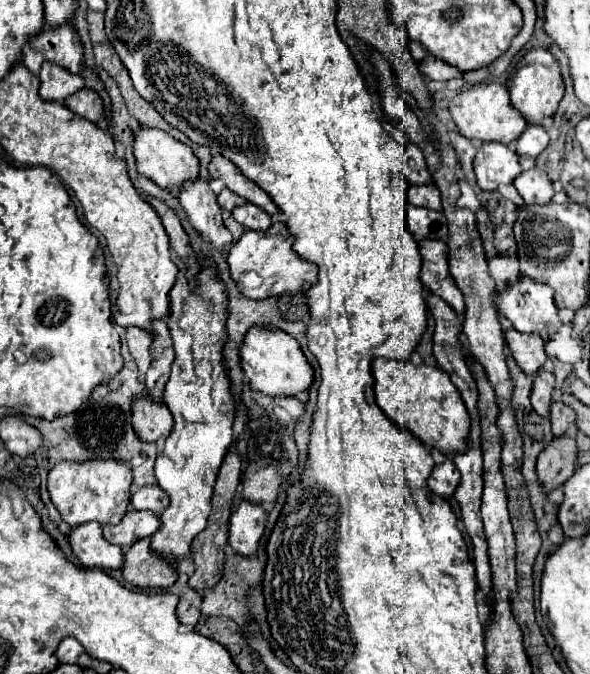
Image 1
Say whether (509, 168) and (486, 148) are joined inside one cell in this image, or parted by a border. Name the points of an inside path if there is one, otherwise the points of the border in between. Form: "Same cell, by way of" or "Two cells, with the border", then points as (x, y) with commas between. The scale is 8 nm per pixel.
Same cell, by way of (499, 156)

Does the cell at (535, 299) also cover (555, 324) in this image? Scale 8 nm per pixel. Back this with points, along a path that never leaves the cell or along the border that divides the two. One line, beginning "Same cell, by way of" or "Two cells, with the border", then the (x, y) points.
Same cell, by way of (548, 308)

